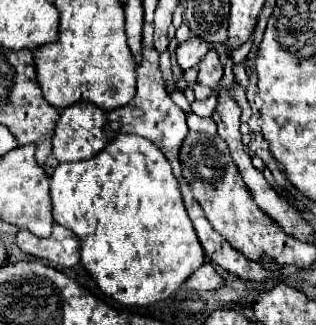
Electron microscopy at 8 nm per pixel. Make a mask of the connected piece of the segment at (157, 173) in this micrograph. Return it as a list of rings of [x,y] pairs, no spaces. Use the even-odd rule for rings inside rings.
[[[118,135],[104,151],[100,151],[96,157],[86,159],[86,161],[70,161],[70,163],[60,163],[50,179],[50,195],[52,195],[52,217],[58,225],[64,225],[66,229],[70,229],[78,241],[80,241],[80,255],[82,255],[82,265],[86,267],[86,271],[92,275],[92,279],[98,283],[98,287],[102,289],[104,295],[112,297],[118,303],[124,305],[152,305],[158,301],[168,299],[198,267],[204,265],[206,257],[204,257],[204,249],[200,249],[200,243],[196,241],[196,233],[192,229],[192,223],[186,215],[186,209],[182,205],[182,197],[180,197],[180,185],[176,181],[176,177],[172,175],[172,167],[168,163],[168,159],[164,157],[164,153],[160,153],[160,149],[156,149],[156,145],[152,145],[152,141],[144,139],[144,137],[136,137],[136,135]]]

